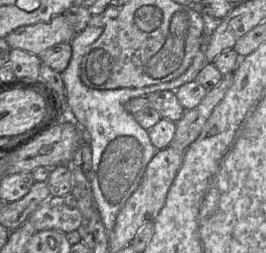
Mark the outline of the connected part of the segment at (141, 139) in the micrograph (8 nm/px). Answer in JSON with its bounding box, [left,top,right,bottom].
[60,26,205,234]

